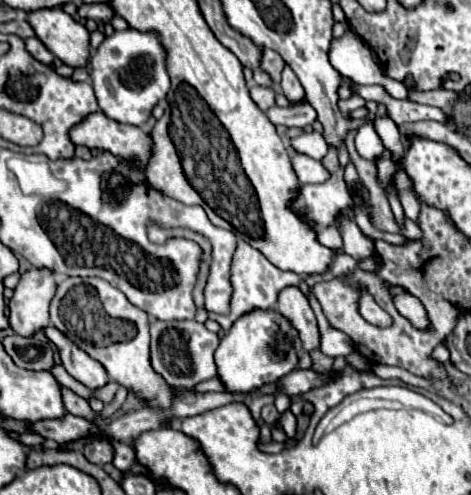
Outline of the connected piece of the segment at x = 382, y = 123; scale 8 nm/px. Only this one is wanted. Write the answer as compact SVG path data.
M375 116L373 126L375 126L375 132L379 134L383 146L391 150L393 158L399 158L403 146L401 146L401 134L397 130L397 124L387 116Z

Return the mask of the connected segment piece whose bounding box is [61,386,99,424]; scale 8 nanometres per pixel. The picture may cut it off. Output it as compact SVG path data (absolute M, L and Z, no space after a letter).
M61 386L61 398L63 398L63 404L65 404L65 410L75 414L75 416L83 416L87 420L91 420L93 424L99 424L99 420L95 420L95 412L89 408L89 404L85 402L85 398L77 396L73 390Z

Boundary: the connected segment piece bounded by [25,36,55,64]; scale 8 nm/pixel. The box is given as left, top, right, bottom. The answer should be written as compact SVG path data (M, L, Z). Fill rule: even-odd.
M37 36L27 38L27 40L25 40L25 46L27 46L27 50L33 54L33 58L37 58L39 62L43 62L43 64L53 64L55 56L47 50L47 46L45 46Z

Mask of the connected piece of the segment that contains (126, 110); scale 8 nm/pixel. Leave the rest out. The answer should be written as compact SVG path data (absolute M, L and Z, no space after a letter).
M127 28L113 32L91 56L89 70L99 108L121 124L145 124L157 102L165 100L169 92L167 50L163 48L159 34L153 30L139 32L135 28Z

